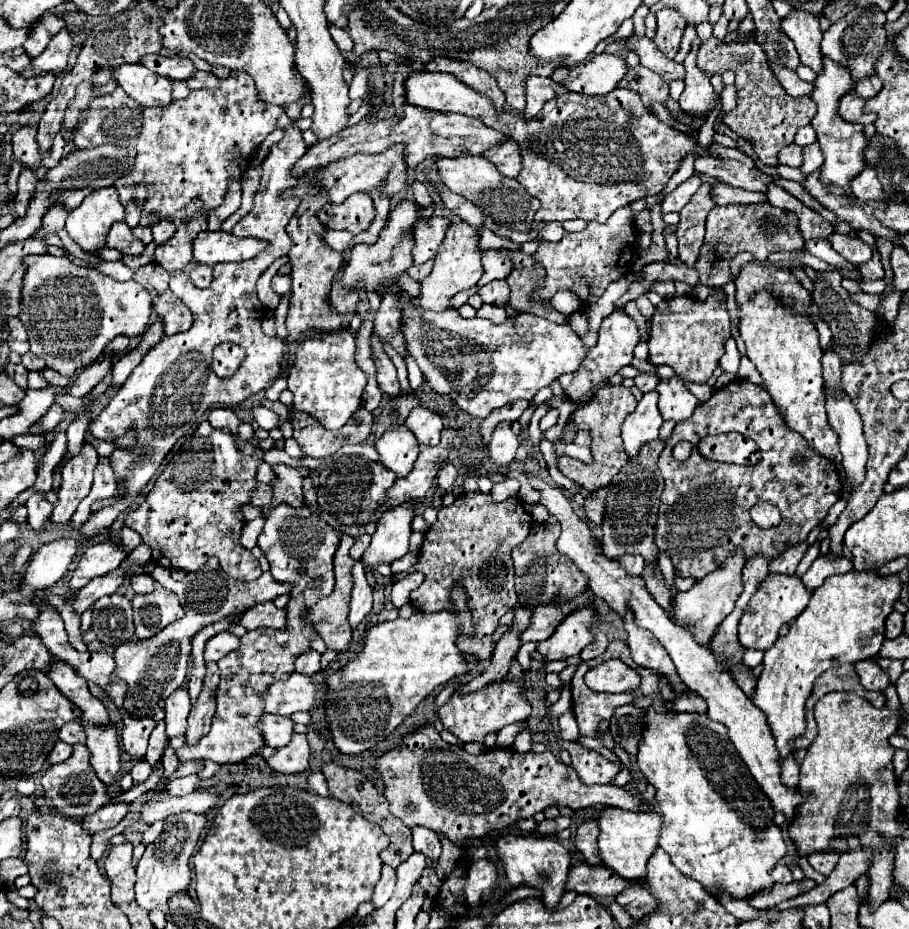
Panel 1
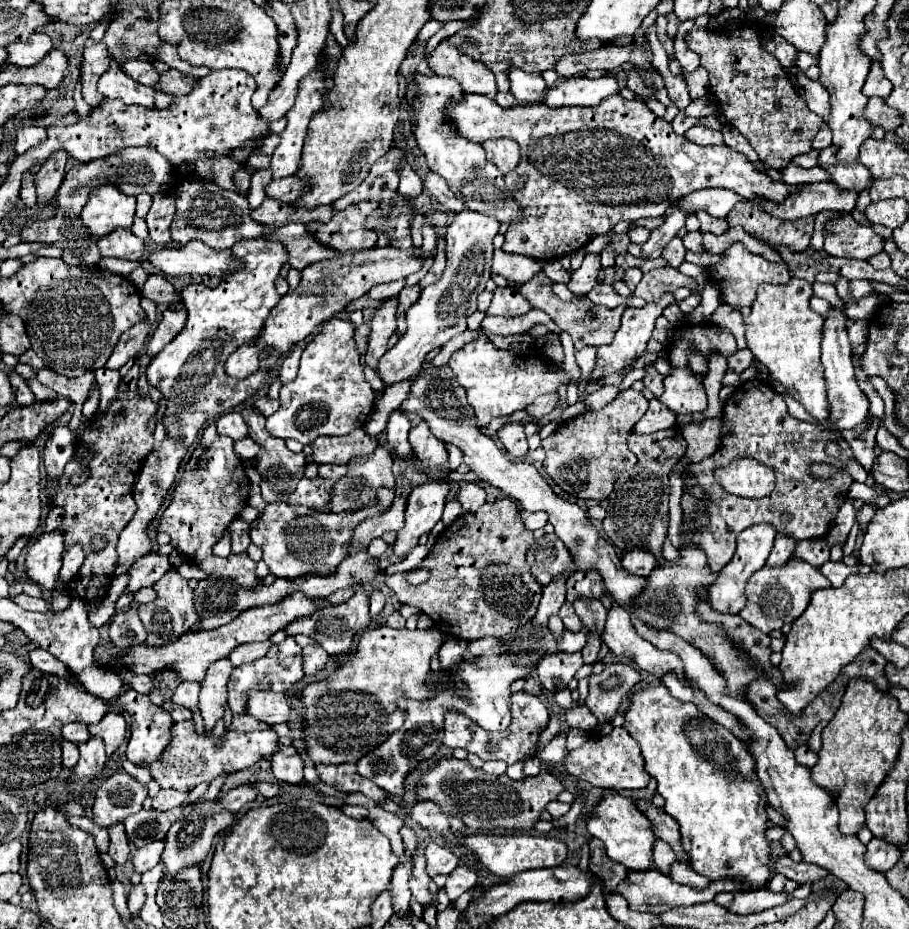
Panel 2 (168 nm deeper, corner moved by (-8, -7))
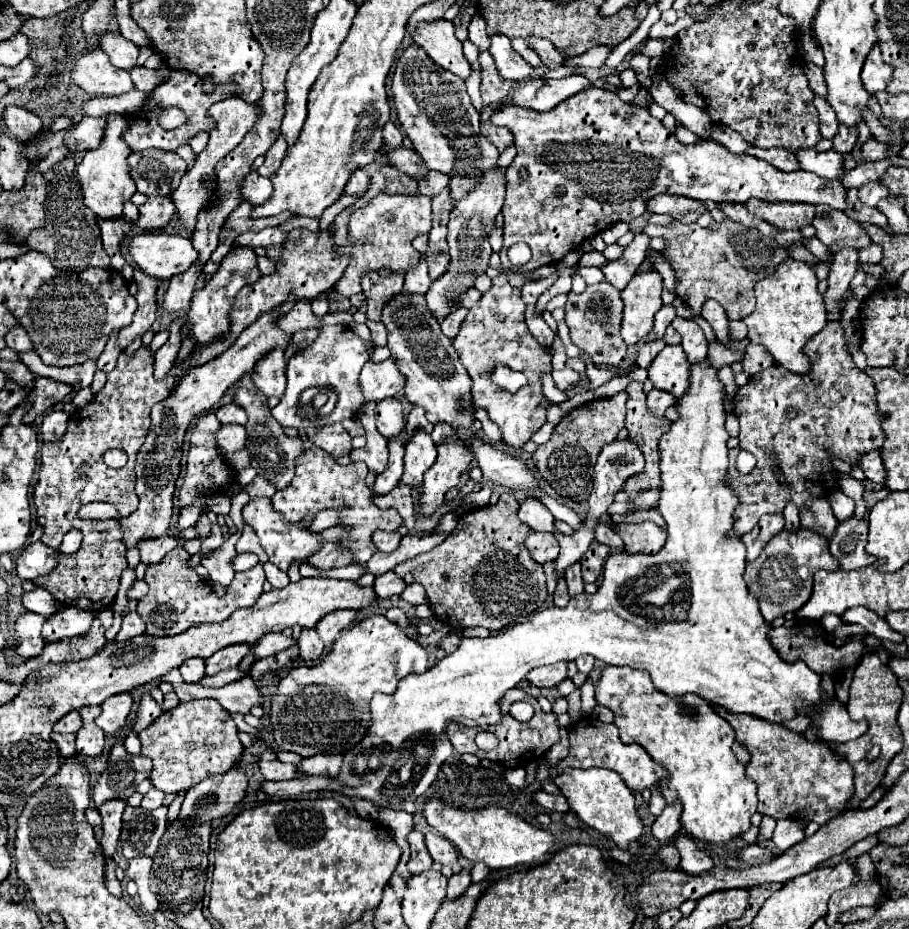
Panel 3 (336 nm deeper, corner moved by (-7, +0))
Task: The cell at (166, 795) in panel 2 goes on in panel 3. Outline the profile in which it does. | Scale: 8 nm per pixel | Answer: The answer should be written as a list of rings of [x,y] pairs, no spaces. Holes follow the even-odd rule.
[[[152,788],[148,794],[144,794],[144,798],[142,798],[142,808],[148,808],[148,810],[154,810],[154,808],[158,808],[158,806],[162,806],[164,804],[164,792],[160,792],[160,790],[156,790],[156,788]]]

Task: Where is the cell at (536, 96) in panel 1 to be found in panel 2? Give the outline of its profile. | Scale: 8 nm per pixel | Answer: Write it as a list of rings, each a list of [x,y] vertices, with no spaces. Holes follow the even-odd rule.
[[[511,67],[507,75],[509,75],[509,83],[511,83],[511,93],[515,95],[515,99],[519,103],[523,103],[523,105],[541,103],[541,95],[545,95],[545,91],[547,91],[547,85],[541,75],[525,73],[523,69],[517,69],[517,67]]]

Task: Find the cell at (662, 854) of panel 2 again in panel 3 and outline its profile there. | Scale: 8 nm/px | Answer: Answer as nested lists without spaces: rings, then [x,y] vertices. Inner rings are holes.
[[[680,804],[666,806],[652,824],[652,836],[658,842],[668,842],[680,830]]]

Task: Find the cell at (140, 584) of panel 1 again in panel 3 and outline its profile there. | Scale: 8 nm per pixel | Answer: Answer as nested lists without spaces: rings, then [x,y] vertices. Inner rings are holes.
[[[136,580],[134,584],[132,584],[132,588],[128,590],[128,598],[130,600],[140,600],[142,596],[146,596],[148,594],[148,584],[144,582],[144,580]]]

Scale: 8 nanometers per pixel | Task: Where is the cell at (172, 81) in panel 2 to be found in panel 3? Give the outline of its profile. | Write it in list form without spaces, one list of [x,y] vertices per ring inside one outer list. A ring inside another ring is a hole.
[[[136,66],[130,70],[130,76],[132,76],[132,82],[134,82],[134,88],[136,90],[142,90],[142,92],[152,92],[156,86],[158,86],[158,80],[162,80],[164,76],[168,76],[172,70],[160,66],[156,70],[148,70],[144,66]]]

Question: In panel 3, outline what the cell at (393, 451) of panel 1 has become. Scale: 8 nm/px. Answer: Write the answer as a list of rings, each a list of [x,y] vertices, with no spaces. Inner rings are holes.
[[[390,398],[390,400],[380,400],[376,404],[376,424],[378,424],[378,432],[382,436],[390,438],[398,438],[404,432],[404,410],[398,398]]]

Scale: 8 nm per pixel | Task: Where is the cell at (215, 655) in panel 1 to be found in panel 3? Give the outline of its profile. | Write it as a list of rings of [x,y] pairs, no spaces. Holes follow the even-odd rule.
[[[272,634],[272,636],[262,636],[256,644],[252,644],[250,652],[254,652],[256,658],[264,658],[286,650],[290,644],[294,644],[294,640],[288,640],[282,634]]]

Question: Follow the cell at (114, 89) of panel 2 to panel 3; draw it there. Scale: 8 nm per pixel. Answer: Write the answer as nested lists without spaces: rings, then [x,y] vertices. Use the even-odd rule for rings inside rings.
[[[102,50],[78,56],[72,78],[82,90],[94,96],[120,96],[134,88],[130,72],[116,68]]]

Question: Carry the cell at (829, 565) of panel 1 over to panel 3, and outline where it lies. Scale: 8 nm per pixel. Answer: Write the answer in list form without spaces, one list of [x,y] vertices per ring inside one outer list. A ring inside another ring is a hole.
[[[850,518],[838,524],[836,534],[830,540],[830,552],[840,562],[842,570],[856,570],[856,568],[870,566],[876,562],[876,558],[866,554],[864,550],[866,536],[868,536],[866,520]]]

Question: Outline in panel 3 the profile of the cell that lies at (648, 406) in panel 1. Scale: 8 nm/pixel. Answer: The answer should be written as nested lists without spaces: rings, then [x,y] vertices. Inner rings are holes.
[[[650,390],[648,394],[648,410],[654,414],[654,416],[664,416],[664,412],[674,406],[674,398],[672,394],[664,392],[664,390]]]

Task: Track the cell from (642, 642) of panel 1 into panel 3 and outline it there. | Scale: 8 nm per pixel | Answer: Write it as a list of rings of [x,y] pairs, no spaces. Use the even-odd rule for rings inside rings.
[[[716,708],[716,714],[724,716],[724,720],[732,724],[732,728],[736,730],[736,740],[750,752],[746,776],[758,784],[760,814],[768,814],[776,820],[808,816],[808,820],[812,822],[826,824],[838,812],[846,810],[846,800],[854,794],[854,772],[852,772],[852,766],[844,758],[838,758],[824,742],[814,742],[814,744],[806,742],[802,734],[794,734],[780,724],[766,722],[756,716],[732,716],[732,712],[720,712],[720,708]]]

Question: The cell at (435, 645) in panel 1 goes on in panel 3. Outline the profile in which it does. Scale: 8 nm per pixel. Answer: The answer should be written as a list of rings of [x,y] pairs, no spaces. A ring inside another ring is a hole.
[[[370,616],[360,620],[332,644],[330,652],[316,664],[294,668],[280,684],[278,694],[272,698],[268,730],[278,750],[290,750],[304,758],[314,754],[344,754],[352,750],[370,728],[370,696],[374,692],[396,692],[398,682],[412,672],[428,668],[428,652],[418,642],[410,640],[404,630],[390,622],[386,616]]]

